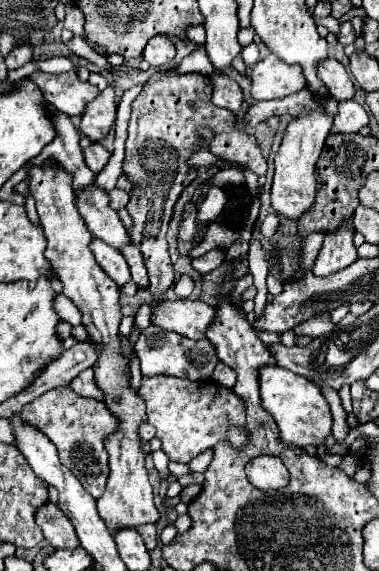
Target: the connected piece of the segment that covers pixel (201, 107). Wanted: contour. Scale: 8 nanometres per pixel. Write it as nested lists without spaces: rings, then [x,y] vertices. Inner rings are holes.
[[[157,70],[153,76],[147,78],[143,92],[133,100],[133,110],[131,110],[131,120],[129,120],[129,138],[125,146],[125,162],[123,162],[123,174],[127,180],[133,184],[131,198],[127,204],[127,212],[133,218],[133,230],[131,230],[131,240],[133,244],[141,250],[145,258],[145,266],[149,272],[149,292],[153,296],[153,306],[165,302],[165,292],[173,286],[173,266],[169,260],[167,252],[167,226],[171,220],[173,204],[183,192],[183,188],[197,176],[197,168],[189,166],[187,160],[199,152],[199,150],[209,150],[221,160],[231,160],[239,162],[247,168],[251,168],[257,176],[265,176],[267,172],[267,160],[261,152],[261,146],[255,136],[243,132],[237,128],[237,116],[225,108],[217,108],[211,104],[211,94],[213,94],[213,84],[209,76],[203,74],[179,74],[177,70]],[[201,128],[209,128],[213,136],[209,140],[203,140],[199,136]]]

